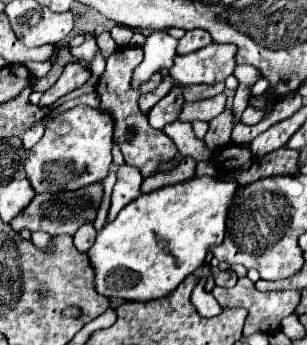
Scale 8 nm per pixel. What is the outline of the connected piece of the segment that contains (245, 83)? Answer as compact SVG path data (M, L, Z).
M237 64L233 75L239 81L237 90L243 91L249 91L250 87L261 77L256 68L248 64Z

